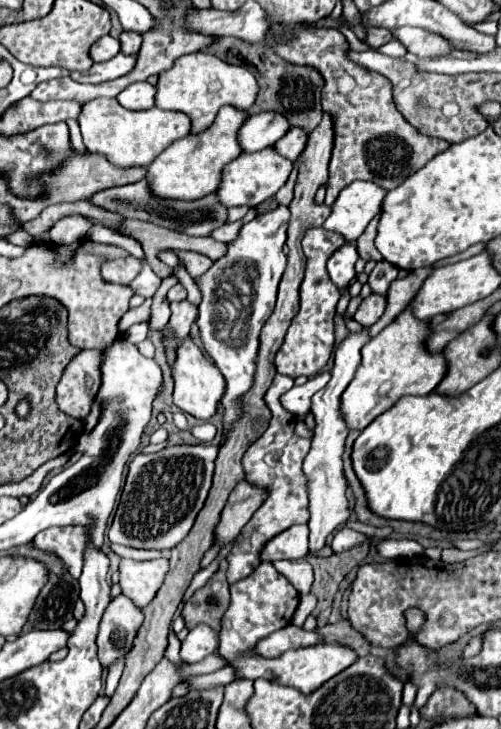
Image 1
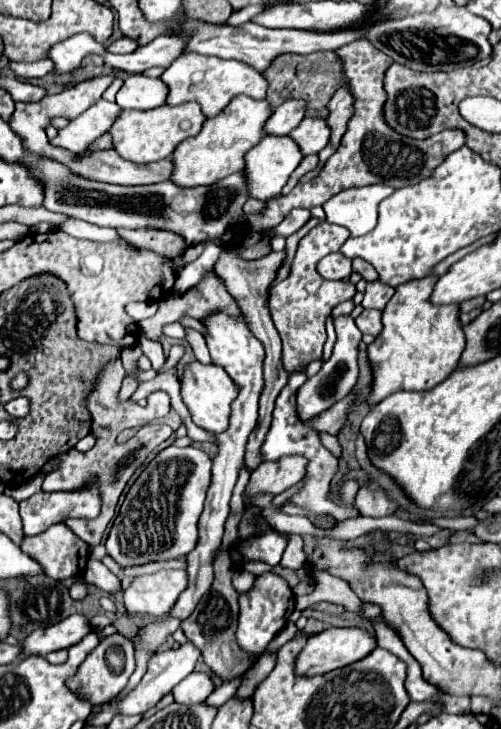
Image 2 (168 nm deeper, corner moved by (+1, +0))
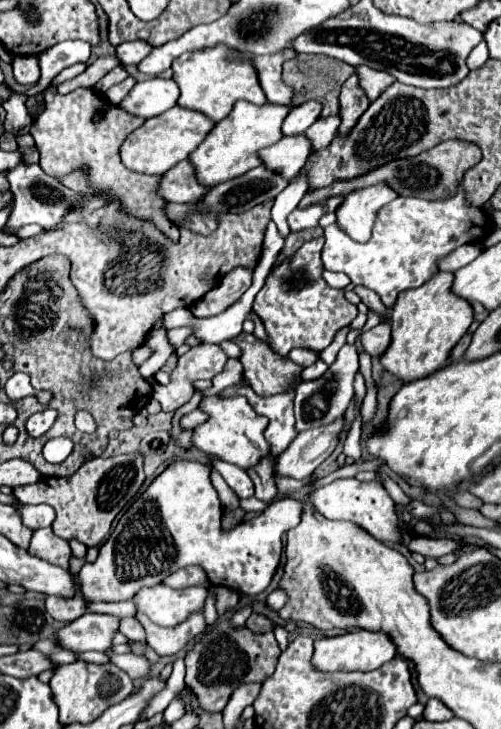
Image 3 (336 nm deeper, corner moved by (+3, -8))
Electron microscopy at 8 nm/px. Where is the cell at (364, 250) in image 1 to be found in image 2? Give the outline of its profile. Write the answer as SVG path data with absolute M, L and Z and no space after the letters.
M354 259L352 261L352 271L356 271L366 283L372 283L378 279L378 273L374 271L374 267L370 263L366 263L364 259Z

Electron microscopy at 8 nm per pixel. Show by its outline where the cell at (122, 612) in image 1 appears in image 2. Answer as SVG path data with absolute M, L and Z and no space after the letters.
M110 635L106 637L78 667L76 677L70 677L66 685L80 697L86 699L90 705L102 705L114 699L128 683L130 675L134 673L134 647L124 635Z

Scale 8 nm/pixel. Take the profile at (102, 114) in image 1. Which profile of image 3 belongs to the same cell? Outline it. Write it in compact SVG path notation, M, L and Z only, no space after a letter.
M176 105L158 117L146 119L142 127L138 127L126 137L126 141L120 147L122 163L136 173L162 175L164 171L174 167L178 161L186 159L186 155L204 141L204 137L210 133L212 127L214 123L206 115L200 115L198 111L188 111Z

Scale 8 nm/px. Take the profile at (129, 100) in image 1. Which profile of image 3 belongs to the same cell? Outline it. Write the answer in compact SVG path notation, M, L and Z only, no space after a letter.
M154 77L148 81L136 83L118 107L130 115L148 119L174 107L178 95L180 95L178 85L172 79Z

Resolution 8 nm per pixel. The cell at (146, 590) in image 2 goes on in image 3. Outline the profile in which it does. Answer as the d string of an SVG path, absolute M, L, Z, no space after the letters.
M166 585L146 587L134 595L134 605L138 613L146 615L150 621L162 627L174 627L182 623L192 611L204 607L206 587L186 587L170 589Z

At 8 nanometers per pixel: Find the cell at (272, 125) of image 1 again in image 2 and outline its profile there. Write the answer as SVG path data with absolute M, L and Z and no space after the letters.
M290 99L274 109L274 115L266 121L266 131L270 135L288 135L306 117L306 101Z

